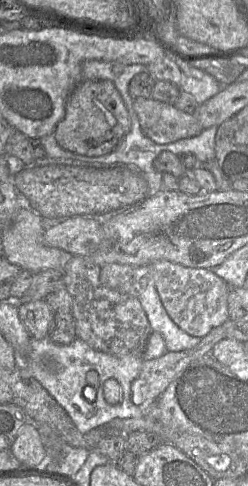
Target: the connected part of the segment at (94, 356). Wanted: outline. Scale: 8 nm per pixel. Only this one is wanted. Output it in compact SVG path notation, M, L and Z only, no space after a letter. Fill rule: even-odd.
M48 337L31 338L27 371L64 408L77 429L85 434L114 419L140 418L153 413L156 401L135 405L131 400L131 385L139 375L144 361L143 355L117 356L98 351L79 338L69 345L55 344ZM91 370L99 375L99 381L94 385L94 401L89 401L83 395L83 390L88 385L86 375ZM110 378L117 380L121 386L121 400L115 405L108 404L104 398L104 382Z

